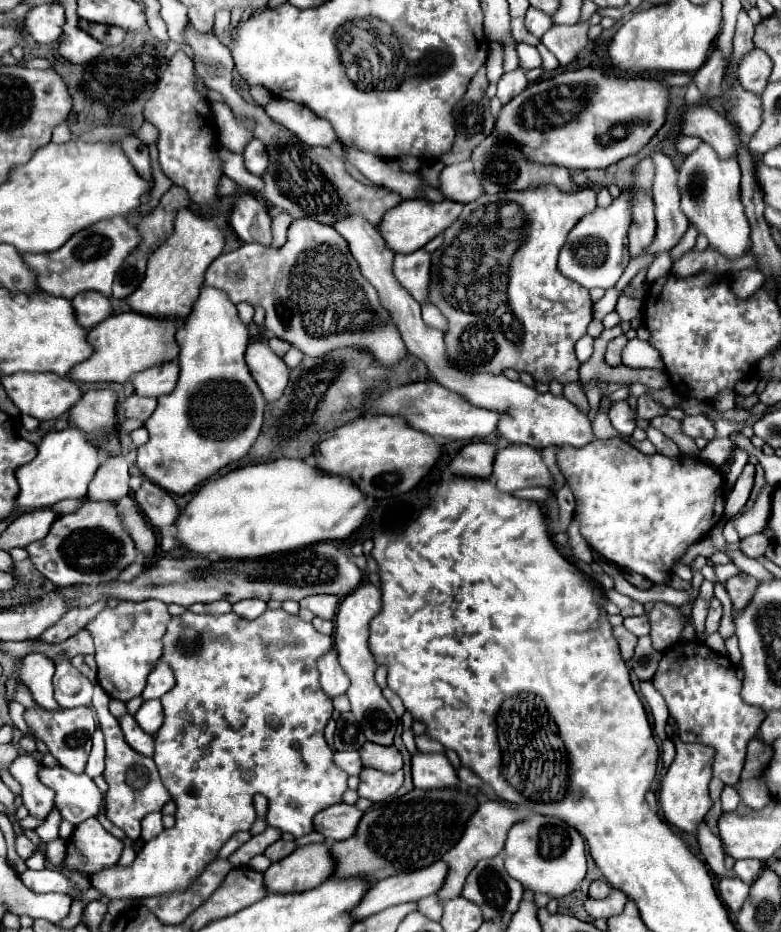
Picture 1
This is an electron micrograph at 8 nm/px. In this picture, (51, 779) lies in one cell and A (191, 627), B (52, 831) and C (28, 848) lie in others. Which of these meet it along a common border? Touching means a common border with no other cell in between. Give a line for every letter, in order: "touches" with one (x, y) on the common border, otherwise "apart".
A: apart
B: touches (59, 812)
C: apart

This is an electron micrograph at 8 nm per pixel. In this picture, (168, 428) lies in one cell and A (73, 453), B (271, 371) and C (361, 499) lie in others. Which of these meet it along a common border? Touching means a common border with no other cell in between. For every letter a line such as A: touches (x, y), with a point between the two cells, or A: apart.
A: apart
B: touches (252, 375)
C: touches (203, 483)

